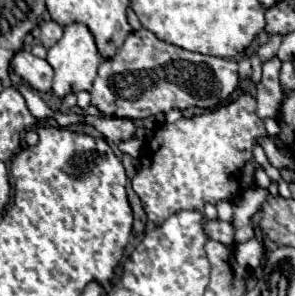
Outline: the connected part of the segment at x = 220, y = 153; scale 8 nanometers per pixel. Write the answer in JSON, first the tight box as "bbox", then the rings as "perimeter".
{"bbox":[132,93,268,247],"perimeter":[[[242,93],[240,97],[236,97],[234,101],[228,101],[224,105],[220,105],[218,109],[212,111],[204,111],[202,115],[194,115],[194,117],[182,117],[174,123],[162,123],[160,127],[154,129],[152,137],[146,141],[144,149],[142,149],[142,157],[140,157],[140,167],[136,177],[132,179],[132,189],[136,191],[136,195],[140,197],[146,217],[152,225],[162,225],[172,213],[184,211],[184,209],[196,209],[198,213],[202,213],[202,221],[204,221],[204,233],[208,239],[220,241],[226,247],[234,245],[234,227],[222,219],[210,219],[204,213],[204,205],[206,203],[220,203],[224,199],[234,201],[242,195],[242,183],[240,183],[240,173],[244,171],[244,189],[248,189],[248,183],[254,183],[254,175],[256,169],[262,169],[260,163],[256,163],[254,159],[254,145],[262,145],[264,137],[268,137],[266,125],[264,121],[256,115],[256,99],[250,93]]]}

